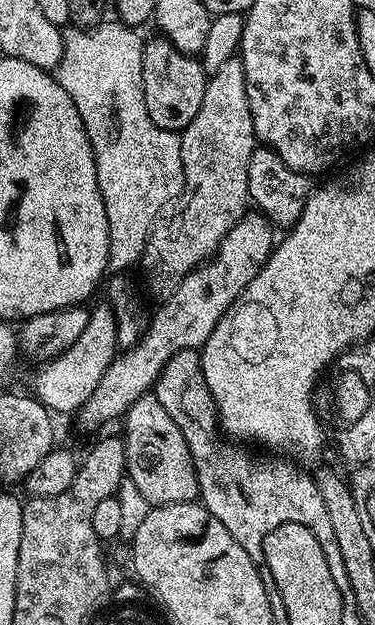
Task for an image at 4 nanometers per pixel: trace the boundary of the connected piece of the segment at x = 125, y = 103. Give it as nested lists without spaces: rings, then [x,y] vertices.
[[[117,20],[103,21],[97,26],[79,28],[73,24],[67,25],[62,30],[62,43],[64,52],[56,67],[56,77],[60,88],[72,96],[72,104],[76,104],[76,112],[80,112],[80,120],[86,129],[88,140],[92,144],[92,152],[96,160],[96,180],[100,184],[100,196],[104,200],[104,212],[108,216],[108,267],[114,272],[126,272],[130,265],[137,263],[142,257],[142,249],[146,247],[146,237],[150,235],[150,227],[162,209],[180,196],[184,188],[184,164],[180,160],[180,137],[173,130],[165,130],[156,124],[148,116],[148,108],[144,104],[144,88],[142,87],[142,52],[144,38],[135,27],[124,26]]]

